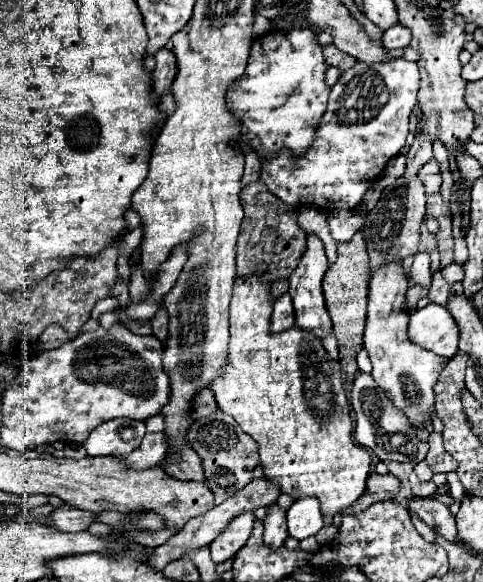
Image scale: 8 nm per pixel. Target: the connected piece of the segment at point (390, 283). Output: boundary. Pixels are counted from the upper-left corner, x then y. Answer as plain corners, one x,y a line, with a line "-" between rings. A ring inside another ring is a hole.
391,262
381,266
371,274
369,292
367,292
367,326
365,326
365,350
373,364
373,380
381,390
389,394
399,410
403,410
413,424
413,428
431,428
429,408
435,404
433,386
439,378
439,372
447,364
447,358
439,358
433,352
413,344
409,340
409,312
407,312
407,290
409,278
405,274
403,262

